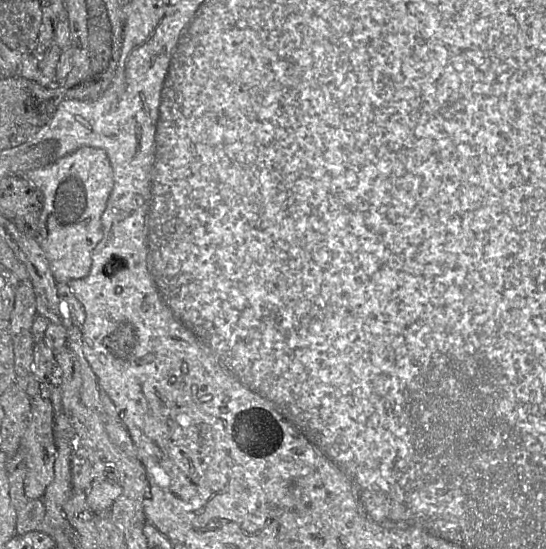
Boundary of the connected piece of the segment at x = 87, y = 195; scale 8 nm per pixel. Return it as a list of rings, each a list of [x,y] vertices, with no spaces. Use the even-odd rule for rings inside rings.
[[[81,147],[43,167],[24,173],[42,193],[38,242],[59,283],[86,277],[92,266],[92,254],[103,238],[101,217],[113,188],[113,170],[105,150]]]

